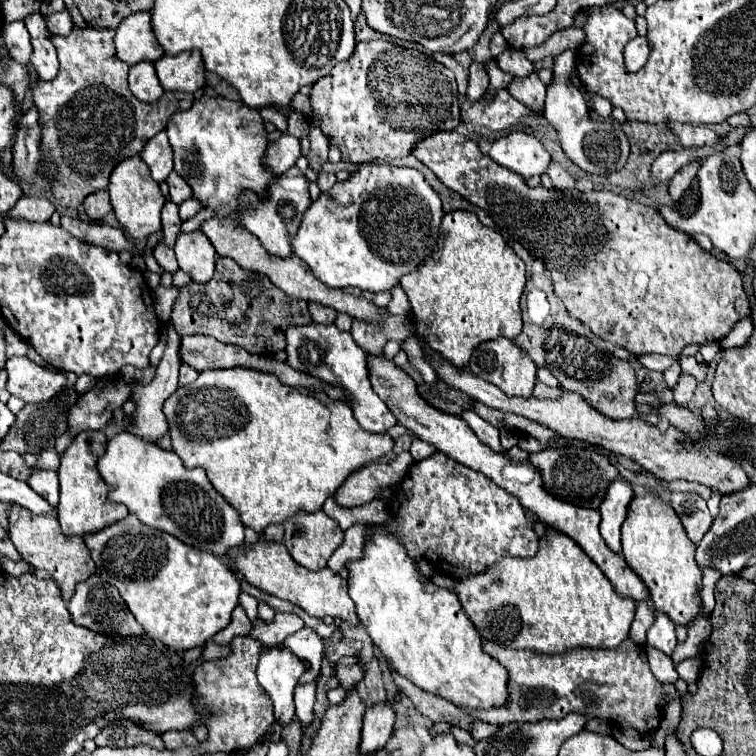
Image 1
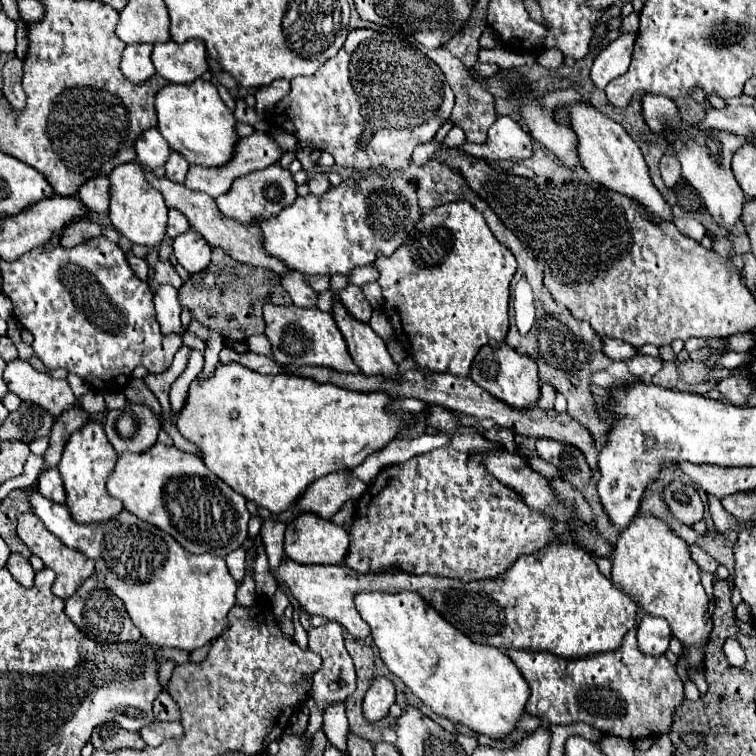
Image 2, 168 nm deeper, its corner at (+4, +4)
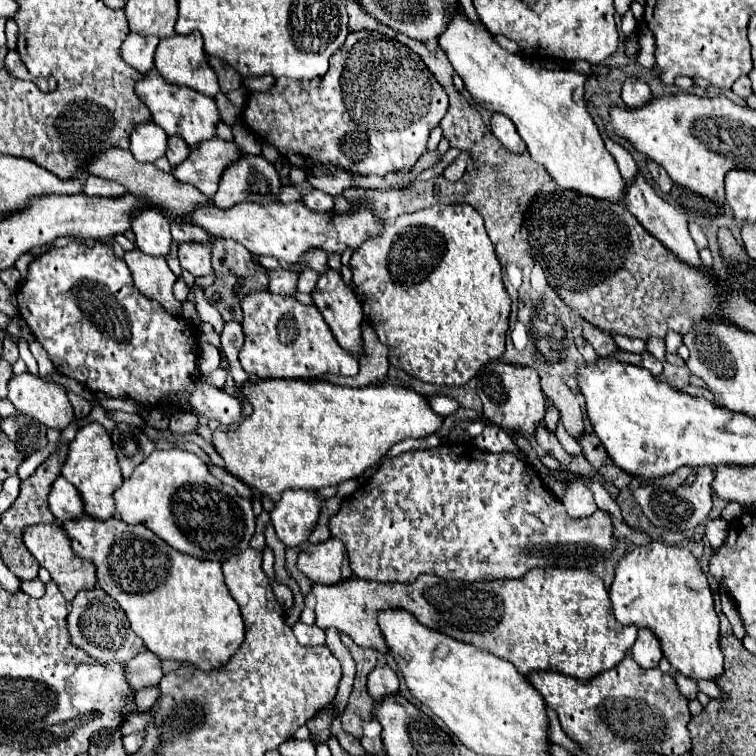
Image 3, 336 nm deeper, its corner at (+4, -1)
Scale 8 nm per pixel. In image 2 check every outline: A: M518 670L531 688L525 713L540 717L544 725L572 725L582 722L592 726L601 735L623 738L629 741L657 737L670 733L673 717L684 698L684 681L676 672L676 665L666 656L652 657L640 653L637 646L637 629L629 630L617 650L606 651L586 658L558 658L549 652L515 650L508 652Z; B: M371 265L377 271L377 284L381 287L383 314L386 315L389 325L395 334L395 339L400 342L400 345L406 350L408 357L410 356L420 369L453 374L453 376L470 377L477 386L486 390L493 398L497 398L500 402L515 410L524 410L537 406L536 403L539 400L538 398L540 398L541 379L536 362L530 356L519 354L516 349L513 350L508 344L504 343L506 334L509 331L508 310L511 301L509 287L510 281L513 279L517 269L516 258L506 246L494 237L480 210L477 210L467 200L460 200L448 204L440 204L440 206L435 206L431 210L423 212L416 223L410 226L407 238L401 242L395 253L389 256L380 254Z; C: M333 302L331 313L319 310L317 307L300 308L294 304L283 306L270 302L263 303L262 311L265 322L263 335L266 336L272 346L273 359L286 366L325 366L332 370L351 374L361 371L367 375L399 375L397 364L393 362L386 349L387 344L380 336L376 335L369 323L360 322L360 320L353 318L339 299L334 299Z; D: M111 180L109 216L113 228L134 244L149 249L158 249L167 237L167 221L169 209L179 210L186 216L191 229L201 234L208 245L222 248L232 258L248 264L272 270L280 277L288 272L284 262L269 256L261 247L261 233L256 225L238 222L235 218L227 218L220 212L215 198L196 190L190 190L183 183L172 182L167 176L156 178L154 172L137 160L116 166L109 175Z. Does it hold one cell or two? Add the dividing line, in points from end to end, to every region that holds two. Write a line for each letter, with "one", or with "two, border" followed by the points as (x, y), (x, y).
A: one
B: two, border (503, 343), (495, 347), (485, 345), (473, 357), (469, 376)
C: two, border (331, 313), (330, 317), (345, 341), (351, 360), (360, 370)
D: two, border (139, 163), (143, 176), (161, 195), (169, 208)

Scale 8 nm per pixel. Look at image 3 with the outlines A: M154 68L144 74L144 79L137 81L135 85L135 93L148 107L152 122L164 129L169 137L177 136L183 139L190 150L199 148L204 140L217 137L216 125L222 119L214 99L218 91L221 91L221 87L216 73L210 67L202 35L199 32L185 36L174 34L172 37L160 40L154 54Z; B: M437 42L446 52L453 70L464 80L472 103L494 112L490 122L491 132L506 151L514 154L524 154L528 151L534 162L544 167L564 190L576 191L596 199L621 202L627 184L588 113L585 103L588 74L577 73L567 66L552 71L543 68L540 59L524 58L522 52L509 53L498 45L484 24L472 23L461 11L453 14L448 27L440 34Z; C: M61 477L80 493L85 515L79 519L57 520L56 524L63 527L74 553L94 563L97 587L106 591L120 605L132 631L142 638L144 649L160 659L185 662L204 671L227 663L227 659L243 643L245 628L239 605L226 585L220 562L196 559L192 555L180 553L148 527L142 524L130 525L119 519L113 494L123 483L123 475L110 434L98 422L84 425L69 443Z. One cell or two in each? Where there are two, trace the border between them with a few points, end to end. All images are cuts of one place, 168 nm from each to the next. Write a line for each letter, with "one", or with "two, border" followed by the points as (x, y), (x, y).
A: two, border (155, 69), (167, 82), (189, 86), (200, 93), (214, 97)
B: two, border (494, 112), (504, 114), (511, 121), (527, 150)
C: two, border (85, 514), (98, 519), (105, 519), (115, 515)

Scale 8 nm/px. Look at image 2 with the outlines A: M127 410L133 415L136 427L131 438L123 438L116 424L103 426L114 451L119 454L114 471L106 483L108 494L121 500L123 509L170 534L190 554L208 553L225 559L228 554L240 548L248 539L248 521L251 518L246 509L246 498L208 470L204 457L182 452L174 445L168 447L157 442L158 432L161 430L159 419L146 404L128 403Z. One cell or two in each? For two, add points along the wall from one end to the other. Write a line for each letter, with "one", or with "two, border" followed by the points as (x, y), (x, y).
A: two, border (157, 443), (154, 443), (140, 453), (123, 452), (119, 454)

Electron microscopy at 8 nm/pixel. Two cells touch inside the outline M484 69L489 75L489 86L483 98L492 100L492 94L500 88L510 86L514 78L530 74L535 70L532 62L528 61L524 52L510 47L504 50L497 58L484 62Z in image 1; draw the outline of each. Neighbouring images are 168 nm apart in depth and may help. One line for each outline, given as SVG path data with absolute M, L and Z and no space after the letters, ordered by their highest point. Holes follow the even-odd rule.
M510 47L499 54L495 61L502 71L511 74L515 78L526 76L535 70L534 65L527 60L524 52Z
M495 59L488 60L488 62L484 62L483 65L485 66L484 69L486 73L489 75L488 90L485 92L483 98L492 100L492 94L494 94L496 90L500 90L500 88L507 89L515 77L502 71L501 68L496 65Z

